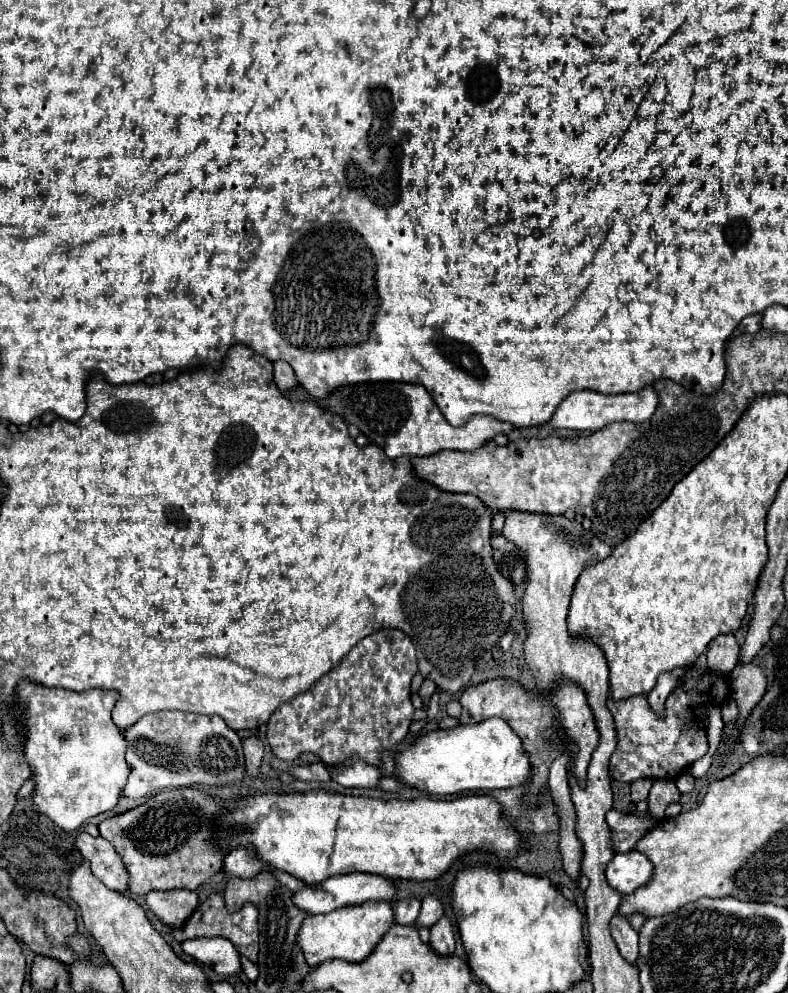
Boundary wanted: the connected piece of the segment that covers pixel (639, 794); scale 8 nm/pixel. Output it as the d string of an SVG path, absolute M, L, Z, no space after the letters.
M640 779L640 781L634 781L632 783L632 801L636 803L636 801L644 801L646 797L648 797L648 793L650 793L650 787L652 787L652 783L654 783L654 779Z

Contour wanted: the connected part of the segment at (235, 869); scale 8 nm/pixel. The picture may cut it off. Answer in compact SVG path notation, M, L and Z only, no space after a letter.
M234 849L228 853L228 857L224 857L224 867L222 873L226 877L240 877L240 879L248 879L248 877L256 877L260 871L264 869L264 863L258 863L256 857L252 857L252 853L246 849Z

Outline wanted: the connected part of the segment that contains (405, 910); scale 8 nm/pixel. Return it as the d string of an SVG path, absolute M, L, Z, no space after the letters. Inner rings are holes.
M414 897L398 899L394 905L394 919L398 925L414 925L418 913L420 913L420 901Z

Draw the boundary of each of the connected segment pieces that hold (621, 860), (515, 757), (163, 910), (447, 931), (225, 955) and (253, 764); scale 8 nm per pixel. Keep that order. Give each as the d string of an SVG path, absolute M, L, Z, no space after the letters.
M638 851L614 855L612 861L608 861L606 865L608 885L624 895L634 893L638 887L646 885L652 879L652 873L652 863Z
M492 717L476 725L436 729L416 739L408 749L396 753L394 777L424 793L456 795L462 791L492 791L528 783L530 761L520 737L504 719Z
M190 889L150 891L146 895L146 907L152 909L152 913L166 925L180 927L198 907L198 895Z
M442 917L432 929L430 929L430 947L434 953L438 953L440 957L452 955L454 953L454 927L450 923L450 919Z
M224 937L186 939L182 941L182 949L186 955L194 957L196 961L210 965L222 977L238 975L242 971L236 947Z
M246 737L244 739L244 755L246 755L246 769L252 777L258 777L260 759L264 755L264 743L258 737Z

